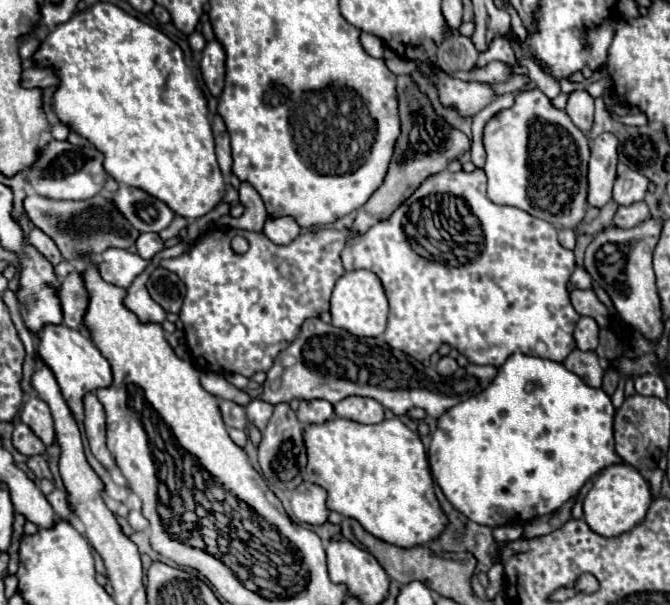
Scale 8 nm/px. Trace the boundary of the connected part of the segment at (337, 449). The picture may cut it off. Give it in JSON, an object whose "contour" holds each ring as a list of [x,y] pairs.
{"contour":[[[345,418],[309,424],[305,428],[305,450],[309,482],[327,490],[327,508],[355,518],[375,538],[411,548],[433,540],[447,524],[447,516],[435,498],[425,448],[399,418],[373,426]]]}

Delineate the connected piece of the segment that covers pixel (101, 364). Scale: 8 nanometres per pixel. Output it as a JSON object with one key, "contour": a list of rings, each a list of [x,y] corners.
{"contour":[[[45,326],[39,334],[39,348],[37,348],[41,360],[53,370],[59,388],[63,392],[65,402],[69,404],[69,408],[73,410],[75,418],[81,420],[81,412],[83,412],[83,398],[89,392],[97,392],[97,388],[109,388],[109,384],[113,382],[113,374],[111,374],[111,366],[107,362],[107,358],[99,352],[99,348],[91,342],[89,334],[83,330],[73,330],[67,326]]]}

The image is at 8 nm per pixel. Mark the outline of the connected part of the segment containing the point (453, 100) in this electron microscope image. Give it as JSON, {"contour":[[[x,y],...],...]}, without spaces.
{"contour":[[[439,72],[439,78],[435,84],[439,90],[441,102],[457,108],[465,116],[477,114],[479,110],[483,110],[493,100],[493,92],[487,84],[461,82],[461,80],[449,78],[445,72]]]}

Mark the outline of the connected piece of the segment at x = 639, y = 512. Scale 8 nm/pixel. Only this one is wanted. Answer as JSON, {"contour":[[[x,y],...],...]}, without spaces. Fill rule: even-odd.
{"contour":[[[615,464],[605,468],[595,478],[591,490],[587,492],[583,500],[583,520],[599,536],[613,538],[639,524],[645,518],[649,504],[651,504],[651,490],[649,484],[641,478],[641,474],[629,464]]]}

